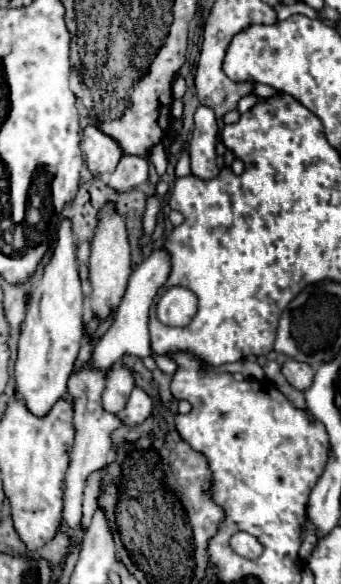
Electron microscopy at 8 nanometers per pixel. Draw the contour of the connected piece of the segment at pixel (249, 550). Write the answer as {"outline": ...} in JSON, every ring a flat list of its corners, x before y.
{"outline":[[247,532,233,534,231,548,243,558,259,558,259,554,263,552,263,544,253,534,247,534]]}

